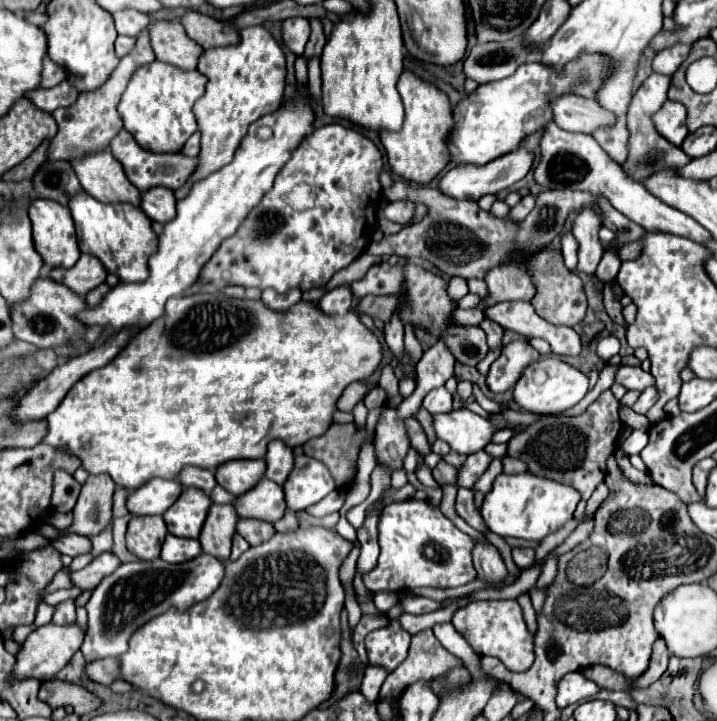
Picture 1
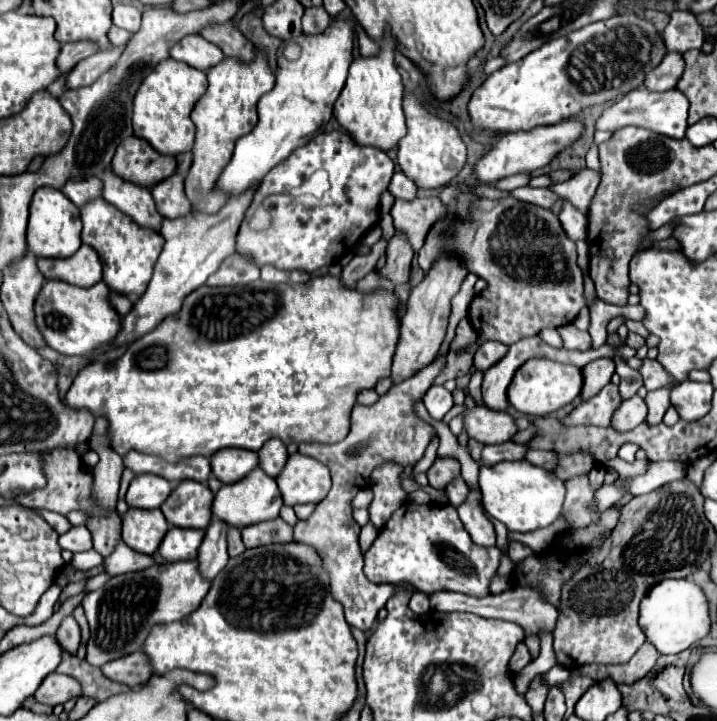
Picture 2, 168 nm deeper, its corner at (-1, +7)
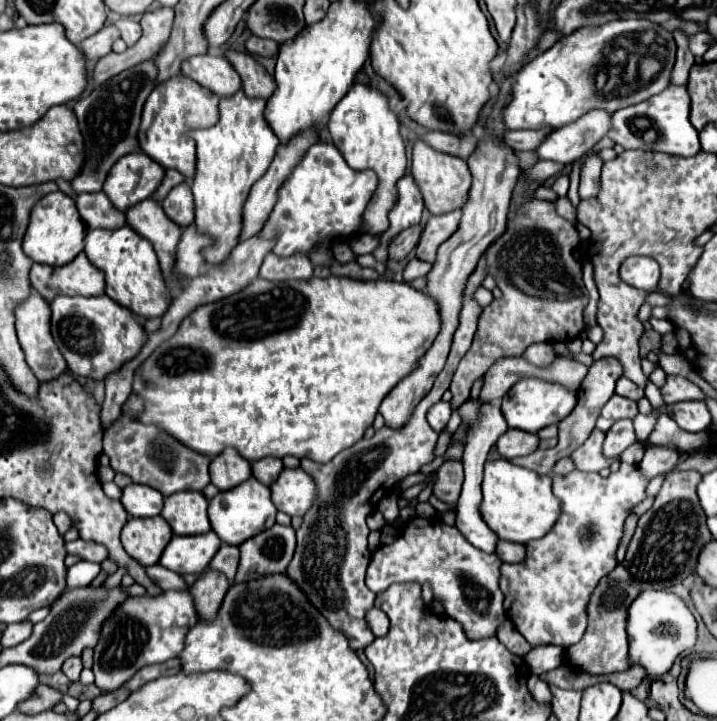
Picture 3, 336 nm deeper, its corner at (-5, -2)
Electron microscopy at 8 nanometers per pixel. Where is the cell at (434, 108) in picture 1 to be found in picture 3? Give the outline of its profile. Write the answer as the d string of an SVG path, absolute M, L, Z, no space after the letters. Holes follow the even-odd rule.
M420 139L414 143L414 151L412 151L412 177L416 179L416 183L422 191L426 209L432 215L444 215L444 213L450 213L454 209L460 209L468 199L470 171L468 171L466 161L458 159L454 155L440 153Z

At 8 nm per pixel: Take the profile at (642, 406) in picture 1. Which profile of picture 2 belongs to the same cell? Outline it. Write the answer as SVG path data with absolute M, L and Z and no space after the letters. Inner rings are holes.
M636 394L630 400L624 400L620 404L620 408L616 410L616 416L612 418L612 428L620 432L632 430L646 420L646 414L648 414L648 406L644 404L644 398Z

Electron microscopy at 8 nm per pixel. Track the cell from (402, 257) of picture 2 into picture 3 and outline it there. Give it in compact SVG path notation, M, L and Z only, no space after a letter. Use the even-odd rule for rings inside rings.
M412 225L412 227L404 229L402 233L398 233L396 237L392 237L392 241L390 241L390 245L388 245L390 257L396 259L396 261L404 259L404 257L418 245L420 233L422 233L420 225Z

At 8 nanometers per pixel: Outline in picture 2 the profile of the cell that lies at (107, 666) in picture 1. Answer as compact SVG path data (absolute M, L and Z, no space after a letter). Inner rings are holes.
M132 652L118 660L110 660L100 670L106 678L126 684L130 688L134 688L138 684L146 684L152 676L152 672L148 672L148 664L144 664L142 652Z

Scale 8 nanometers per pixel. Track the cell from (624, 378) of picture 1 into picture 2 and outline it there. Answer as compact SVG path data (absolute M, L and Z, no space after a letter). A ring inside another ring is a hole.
M644 358L642 360L642 366L638 368L638 372L642 374L644 378L644 386L646 390L656 390L656 388L662 388L664 384L670 384L670 376L668 372L664 372L664 368L660 366L658 360L650 360L650 358Z

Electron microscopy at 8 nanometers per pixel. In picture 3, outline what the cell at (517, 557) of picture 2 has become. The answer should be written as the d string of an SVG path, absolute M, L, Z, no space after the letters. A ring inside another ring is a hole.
M498 541L496 543L496 555L504 563L520 563L526 557L526 549L524 549L524 545L516 545L512 541Z

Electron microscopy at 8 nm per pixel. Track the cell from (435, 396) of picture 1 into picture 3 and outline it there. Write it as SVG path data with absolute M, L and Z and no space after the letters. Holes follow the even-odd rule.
M438 401L436 405L432 405L432 407L428 409L428 415L426 415L426 419L428 419L430 427L432 427L436 433L440 433L440 431L444 429L444 425L448 423L448 419L450 419L450 413L452 413L452 409L450 409L450 403L446 403L446 401Z

